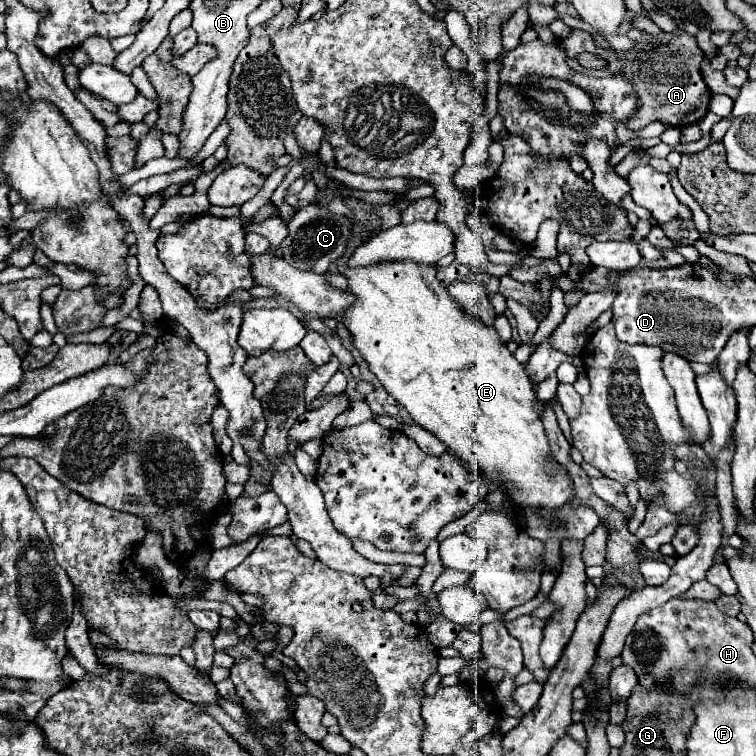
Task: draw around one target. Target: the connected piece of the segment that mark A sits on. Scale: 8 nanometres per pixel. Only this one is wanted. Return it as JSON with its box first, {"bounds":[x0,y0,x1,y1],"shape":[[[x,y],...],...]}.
{"bounds":[561,29,709,131],"shape":[[[575,29],[567,39],[561,41],[567,47],[567,59],[573,63],[573,57],[583,51],[593,51],[601,55],[607,63],[609,73],[615,71],[627,71],[631,79],[635,79],[635,93],[639,95],[639,111],[635,117],[631,117],[629,127],[633,131],[643,129],[651,121],[663,121],[671,127],[677,127],[681,123],[697,123],[707,111],[709,111],[709,87],[705,85],[699,63],[703,61],[705,53],[699,49],[695,37],[691,37],[687,31],[677,29],[673,33],[665,33],[661,39],[655,35],[647,35],[645,39],[639,39],[635,49],[627,53],[627,57],[615,57],[613,51],[605,51],[595,45],[593,37],[587,31]]]}

